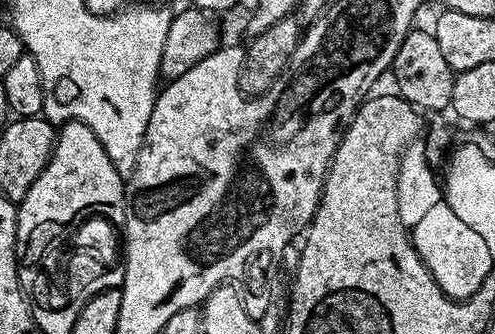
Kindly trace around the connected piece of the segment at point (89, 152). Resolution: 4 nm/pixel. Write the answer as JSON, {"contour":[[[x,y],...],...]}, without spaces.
{"contour":[[[82,122],[64,123],[56,131],[53,154],[49,157],[49,162],[43,168],[43,172],[39,172],[35,184],[31,184],[24,200],[18,203],[16,222],[17,259],[24,261],[26,265],[29,262],[37,262],[37,254],[43,254],[45,246],[49,246],[49,242],[54,242],[57,234],[61,234],[61,230],[71,228],[77,223],[76,214],[89,214],[89,210],[93,210],[93,212],[109,214],[111,218],[117,218],[117,220],[125,220],[126,185],[126,179],[121,178],[119,172],[115,172],[115,164],[111,164],[111,156],[107,156],[103,144],[99,144],[99,136],[95,136],[95,132],[91,132],[91,128],[87,128],[87,124]]]}

